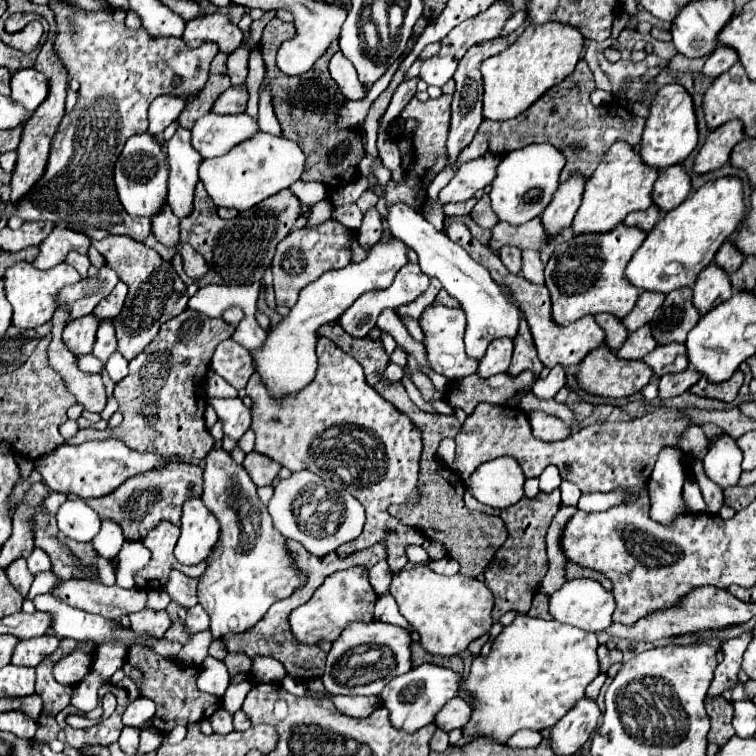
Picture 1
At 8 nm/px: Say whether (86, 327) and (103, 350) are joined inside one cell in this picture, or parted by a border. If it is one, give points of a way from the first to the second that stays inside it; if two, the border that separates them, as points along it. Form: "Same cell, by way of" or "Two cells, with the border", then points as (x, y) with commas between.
Two cells, with the border (91, 353), (96, 340), (98, 327), (100, 326), (100, 323), (102, 321)

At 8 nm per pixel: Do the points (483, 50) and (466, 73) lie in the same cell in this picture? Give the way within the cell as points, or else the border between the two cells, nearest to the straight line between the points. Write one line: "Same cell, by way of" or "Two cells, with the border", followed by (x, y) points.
Same cell, by way of (473, 61)

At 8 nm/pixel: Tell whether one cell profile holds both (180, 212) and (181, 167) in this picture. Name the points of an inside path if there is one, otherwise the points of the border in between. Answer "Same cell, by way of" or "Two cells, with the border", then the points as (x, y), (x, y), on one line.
Same cell, by way of (190, 182)

